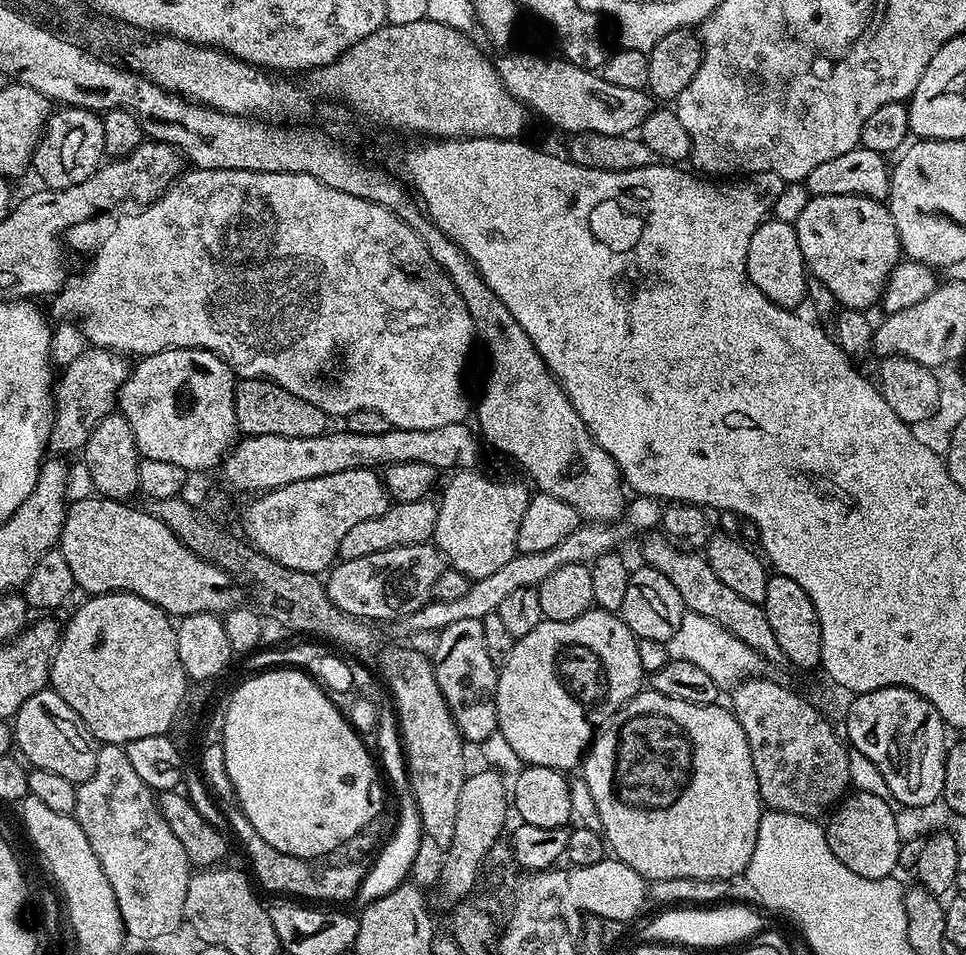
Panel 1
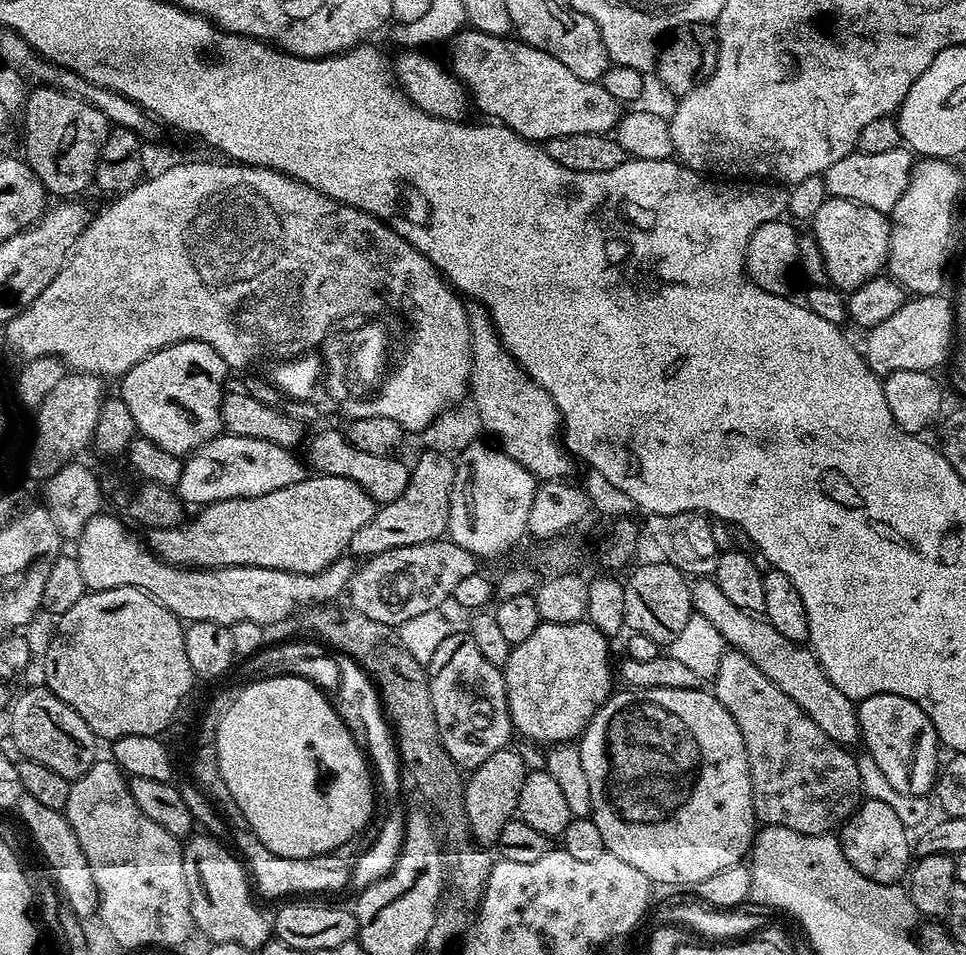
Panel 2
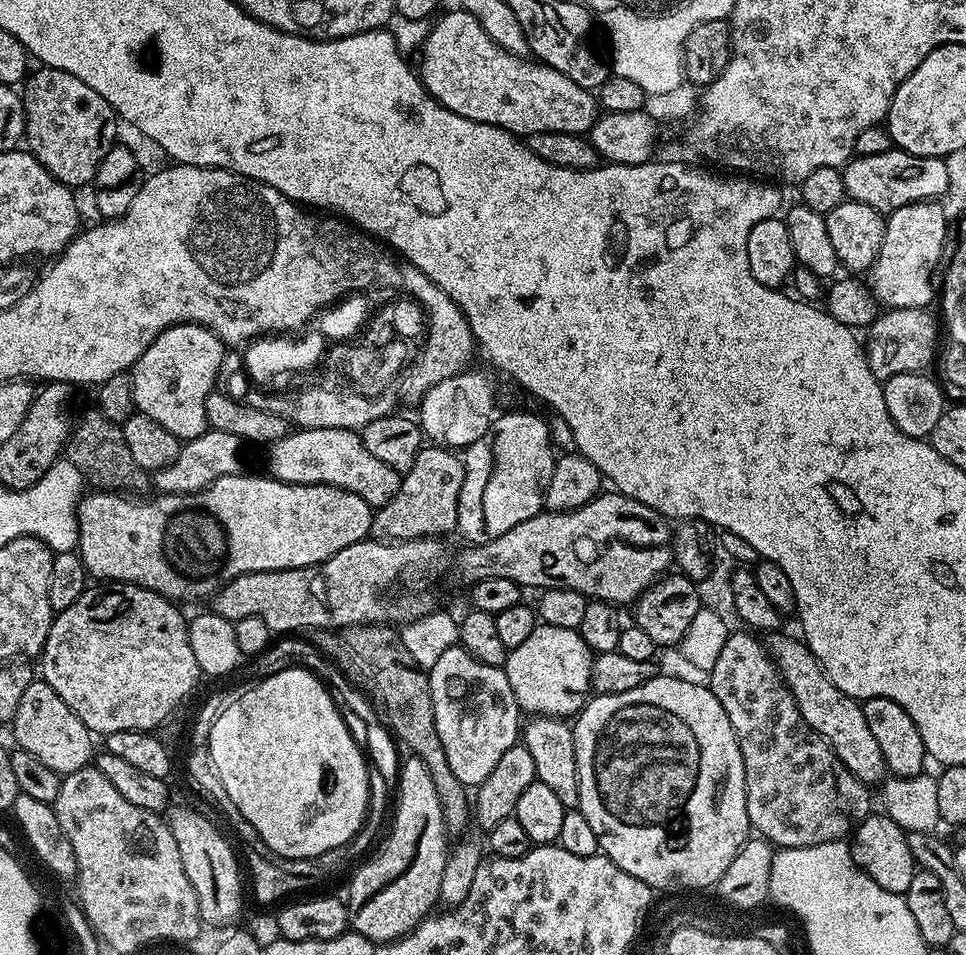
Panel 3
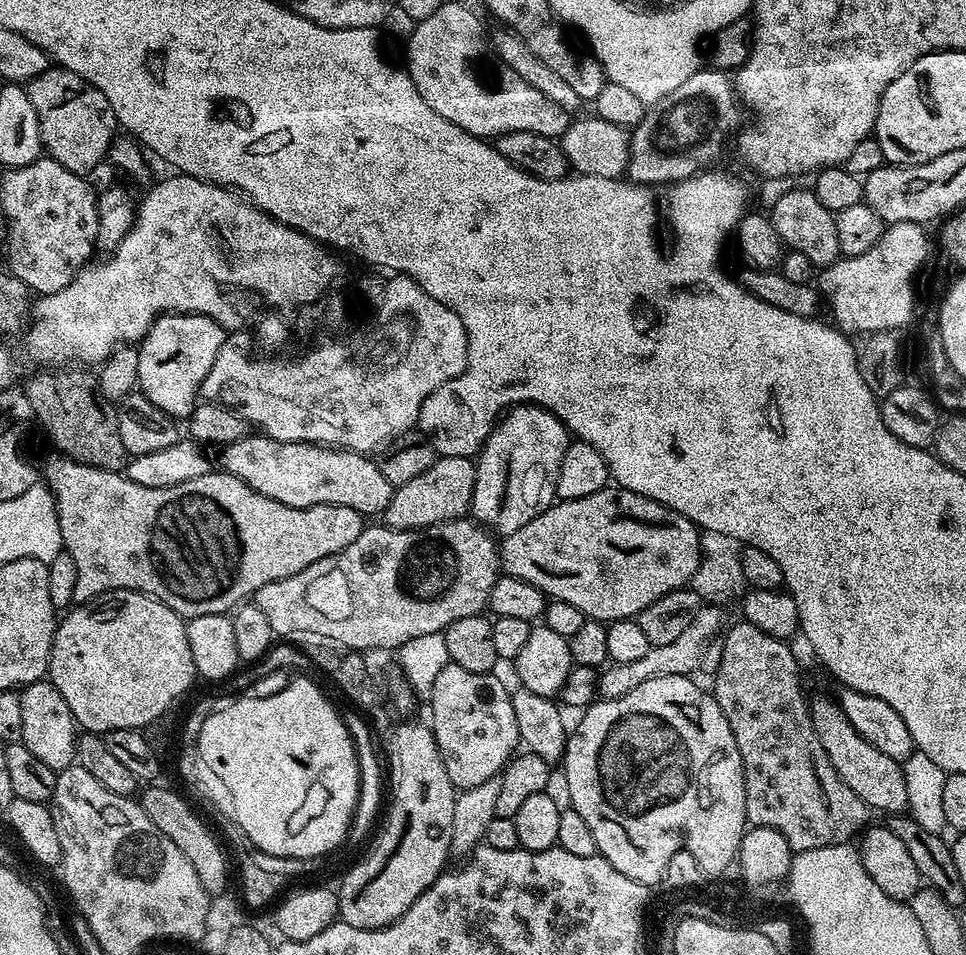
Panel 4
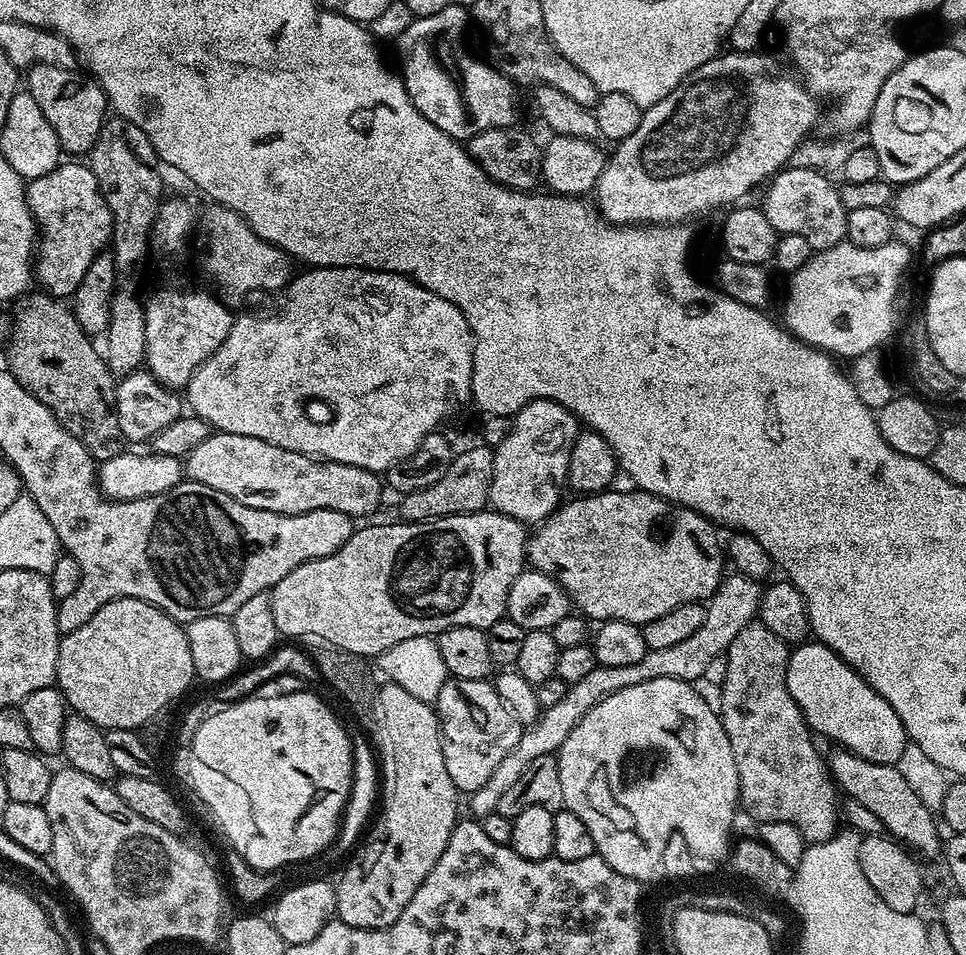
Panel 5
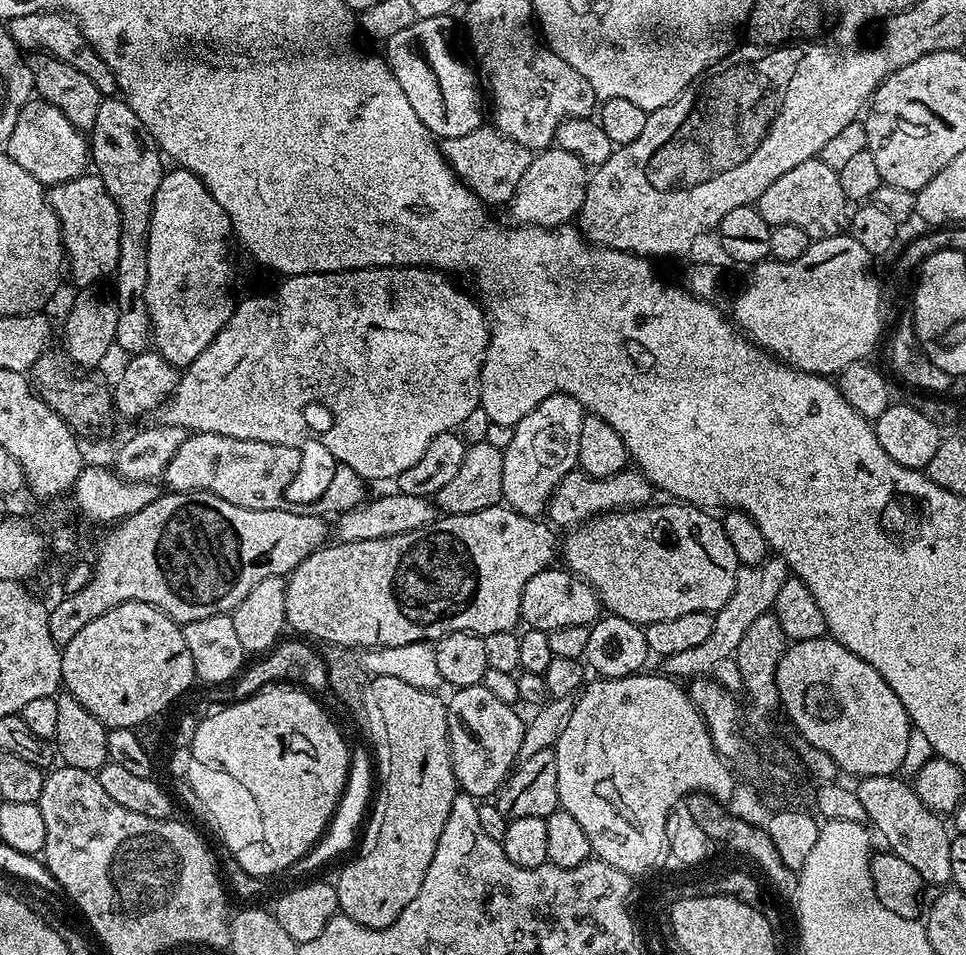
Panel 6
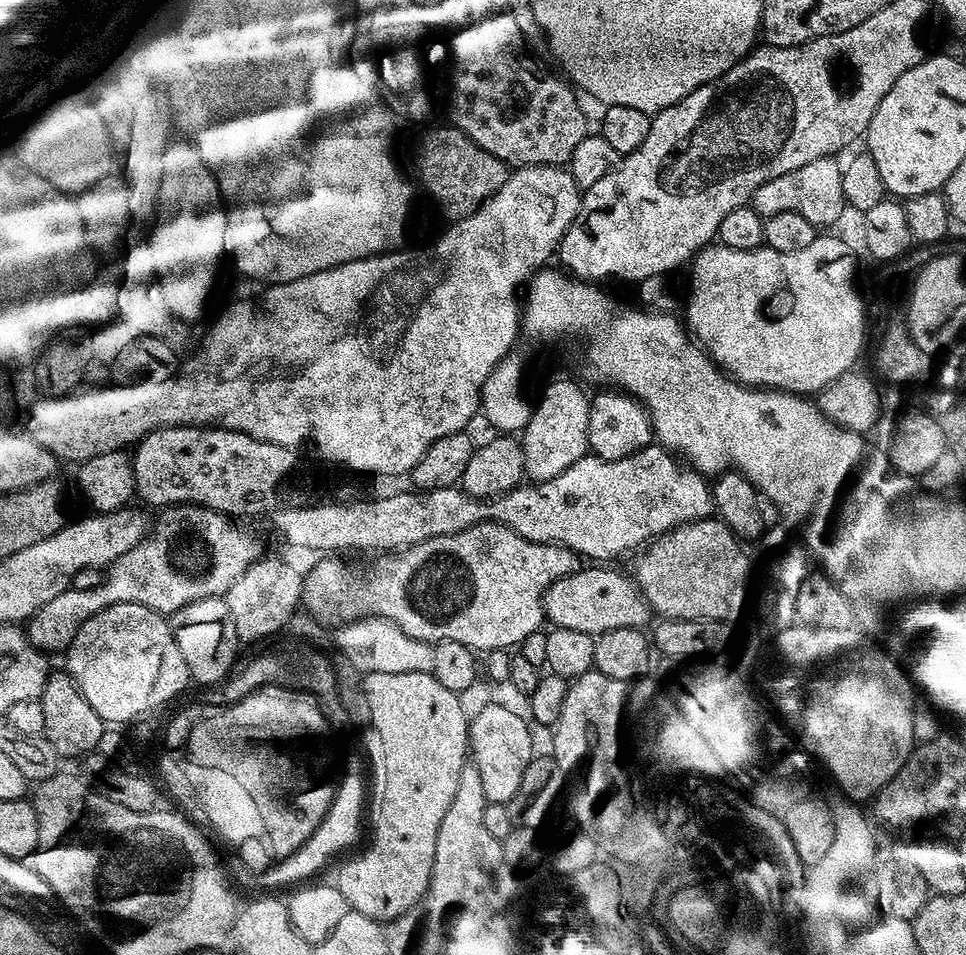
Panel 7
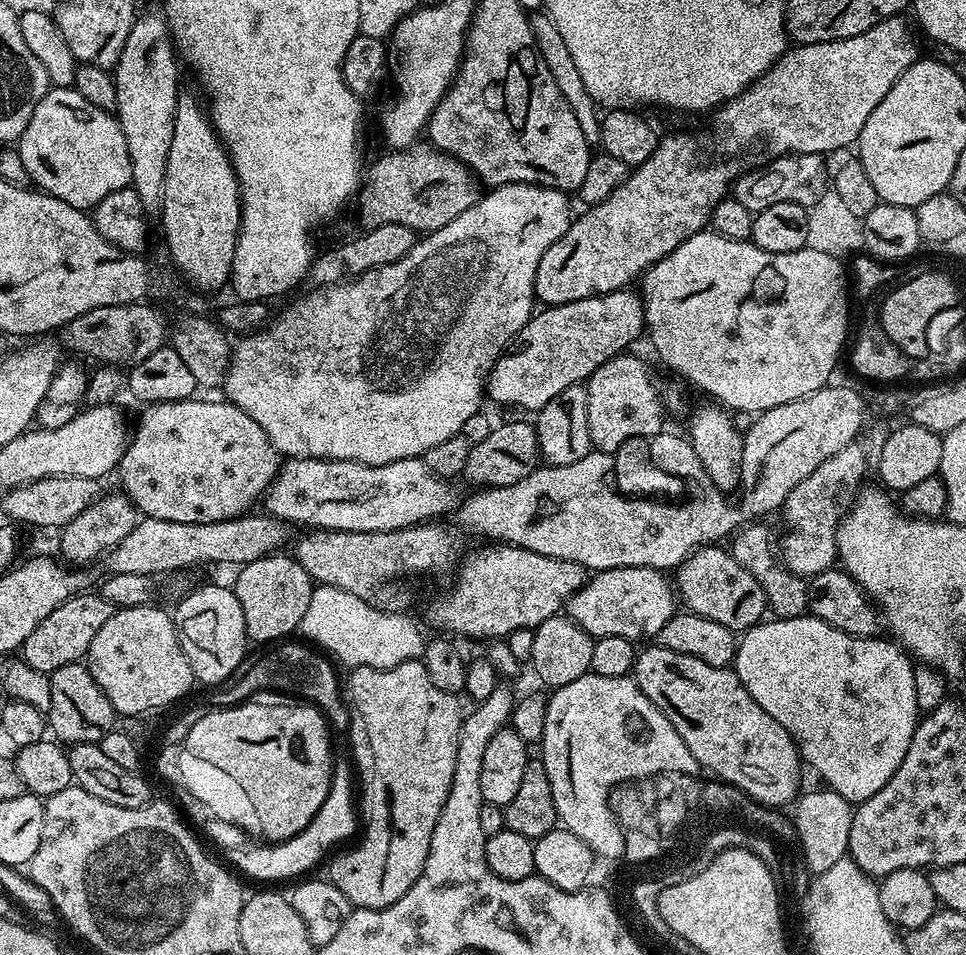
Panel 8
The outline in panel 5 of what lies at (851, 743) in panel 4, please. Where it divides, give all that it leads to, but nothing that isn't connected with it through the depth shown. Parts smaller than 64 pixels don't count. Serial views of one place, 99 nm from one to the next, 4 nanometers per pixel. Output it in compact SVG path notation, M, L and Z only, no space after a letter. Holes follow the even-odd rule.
M836 750L832 757L827 757L826 763L839 791L847 799L856 800L866 806L866 810L871 810L882 821L885 833L893 840L907 846L921 857L941 855L942 836L940 840L940 832L936 829L937 817L923 805L922 800L910 788L909 782L899 772L897 765L870 762L847 750Z

